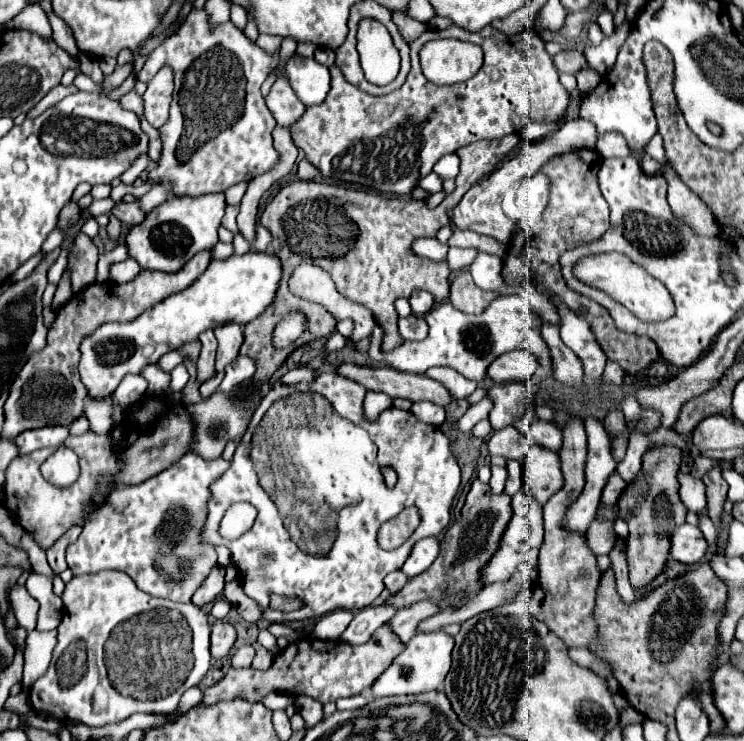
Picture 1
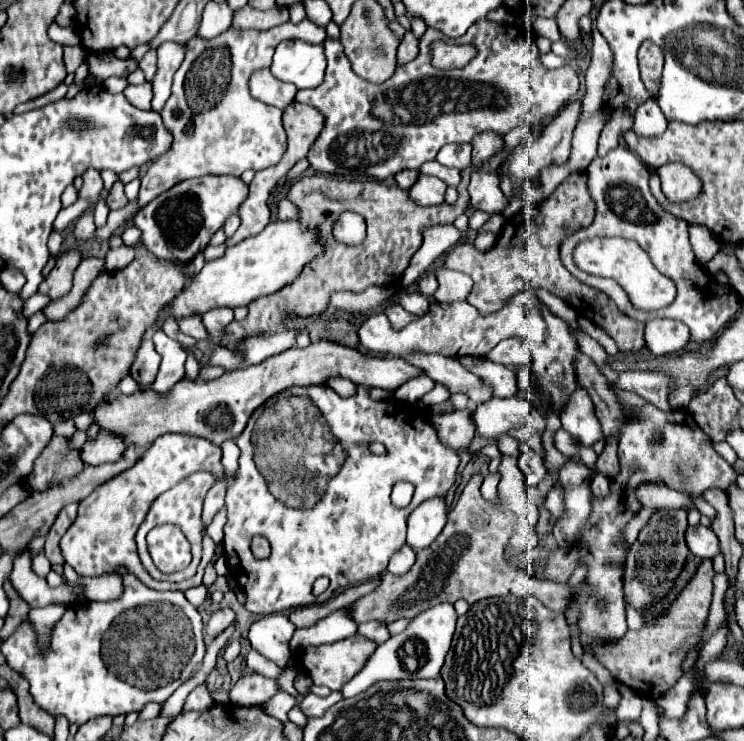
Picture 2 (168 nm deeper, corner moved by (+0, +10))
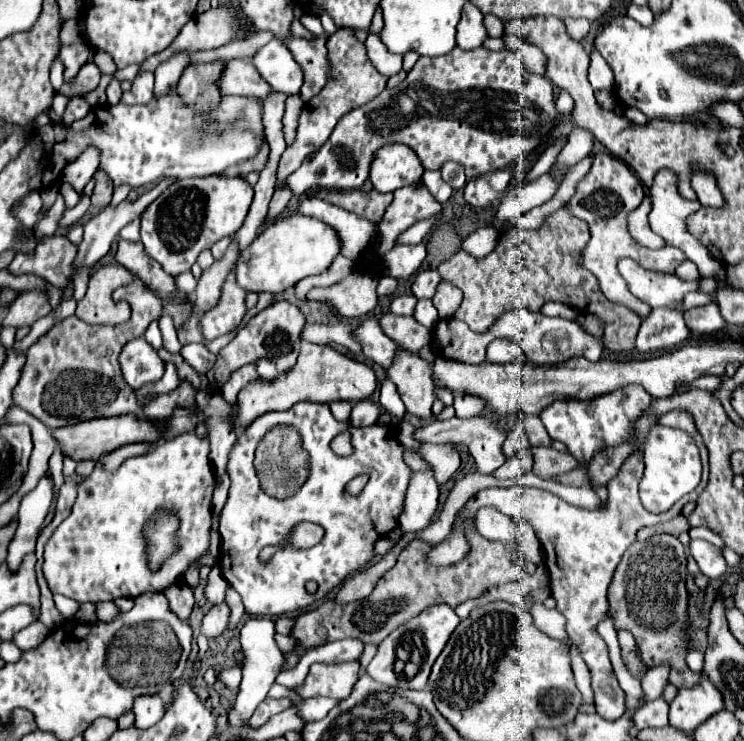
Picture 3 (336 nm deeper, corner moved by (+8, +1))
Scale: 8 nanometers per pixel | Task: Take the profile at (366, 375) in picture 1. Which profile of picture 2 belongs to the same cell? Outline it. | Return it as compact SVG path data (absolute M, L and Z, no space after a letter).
M317 340L311 342L307 348L289 348L277 356L271 356L255 366L243 366L239 370L233 372L225 372L221 378L205 382L205 380L183 380L179 382L179 386L175 386L175 390L171 390L171 394L167 394L167 398L155 398L155 394L121 394L117 392L107 404L99 406L93 414L93 422L99 424L99 430L105 432L113 432L119 434L125 442L135 444L139 450L145 450L145 446L151 446L151 442L155 442L155 438L167 434L167 432L181 432L181 434L201 434L203 438L207 438L209 442L221 446L225 440L235 440L243 428L247 426L249 416L263 404L267 402L271 396L285 392L293 386L321 386L327 382L327 378L349 378L351 382L355 382L357 386L369 386L369 388L383 388L383 390L397 390L403 382L407 382L409 378L415 378L417 374L423 374L423 370L407 364L403 358L397 356L365 356L355 348L347 348L341 346L337 342L329 342L329 340Z

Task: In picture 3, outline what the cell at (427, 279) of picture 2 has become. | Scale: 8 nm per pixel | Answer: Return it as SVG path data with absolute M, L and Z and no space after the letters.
M433 269L421 271L421 273L417 273L417 277L411 285L411 291L417 299L431 299L435 295L439 281L441 281L441 277L439 277L437 271L433 271Z

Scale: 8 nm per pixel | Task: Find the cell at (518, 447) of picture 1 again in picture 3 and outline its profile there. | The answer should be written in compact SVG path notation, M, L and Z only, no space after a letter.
M529 447L531 455L533 455L533 473L545 481L553 479L555 475L561 475L565 471L571 471L579 465L579 461L569 455L569 453L561 453L557 449L551 447Z

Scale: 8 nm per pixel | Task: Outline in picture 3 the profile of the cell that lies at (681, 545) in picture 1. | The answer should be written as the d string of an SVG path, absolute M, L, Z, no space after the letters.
M693 539L689 543L689 553L697 561L701 573L707 575L711 581L719 579L725 573L725 569L727 569L723 553L715 545L705 541L705 539Z

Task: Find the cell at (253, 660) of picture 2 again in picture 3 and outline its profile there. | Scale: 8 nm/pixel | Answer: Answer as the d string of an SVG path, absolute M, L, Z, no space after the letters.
M273 683L273 685L271 685L271 689L269 689L267 697L273 697L273 699L277 699L277 697L289 697L289 699L293 699L293 703L303 701L301 697L297 697L297 695L295 695L295 691L291 691L291 689L283 687L283 685L277 685L277 683Z

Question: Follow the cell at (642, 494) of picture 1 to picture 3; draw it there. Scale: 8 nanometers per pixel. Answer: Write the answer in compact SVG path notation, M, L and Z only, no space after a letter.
M669 533L653 535L647 541L633 543L613 577L609 587L609 613L613 617L615 629L627 629L633 633L641 657L647 667L655 667L663 661L671 665L669 681L683 689L693 687L699 681L699 673L691 673L685 655L689 643L685 637L687 623L687 555L683 543Z

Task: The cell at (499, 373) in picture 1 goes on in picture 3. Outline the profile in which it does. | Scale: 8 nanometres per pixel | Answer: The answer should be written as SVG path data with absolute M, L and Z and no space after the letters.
M495 339L487 347L487 363L525 363L525 353L521 351L519 345L507 341L507 339Z

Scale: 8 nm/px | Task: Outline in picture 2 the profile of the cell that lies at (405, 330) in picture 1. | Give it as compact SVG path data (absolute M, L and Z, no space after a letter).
M407 292L407 294L403 294L403 296L399 298L399 304L401 304L407 312L417 314L417 316L427 314L427 310L429 310L429 298L425 298L425 296L419 294L419 292Z

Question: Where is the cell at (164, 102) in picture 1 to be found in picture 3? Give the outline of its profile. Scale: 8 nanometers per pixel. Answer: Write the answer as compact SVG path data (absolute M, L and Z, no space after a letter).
M179 51L179 55L171 55L171 59L167 59L167 63L161 63L155 69L155 97L169 95L173 91L181 73L189 65L189 57L191 57L189 51L187 53Z

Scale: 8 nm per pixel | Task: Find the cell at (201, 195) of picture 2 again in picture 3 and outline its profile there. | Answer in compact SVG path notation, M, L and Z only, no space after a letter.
M189 177L175 181L141 215L141 243L169 275L189 271L203 249L221 237L231 237L241 225L253 199L253 187L241 177Z

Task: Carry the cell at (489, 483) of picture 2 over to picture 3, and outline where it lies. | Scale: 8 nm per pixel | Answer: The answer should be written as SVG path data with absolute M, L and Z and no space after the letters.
M493 507L479 509L477 531L489 541L511 541L513 539L513 519L495 511Z

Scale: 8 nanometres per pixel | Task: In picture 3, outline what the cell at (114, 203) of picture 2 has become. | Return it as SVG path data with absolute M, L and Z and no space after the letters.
M97 171L95 179L97 179L97 185L95 185L95 193L91 195L91 205L97 209L105 209L111 203L113 183L111 183L111 179L107 179L107 175L103 171Z

